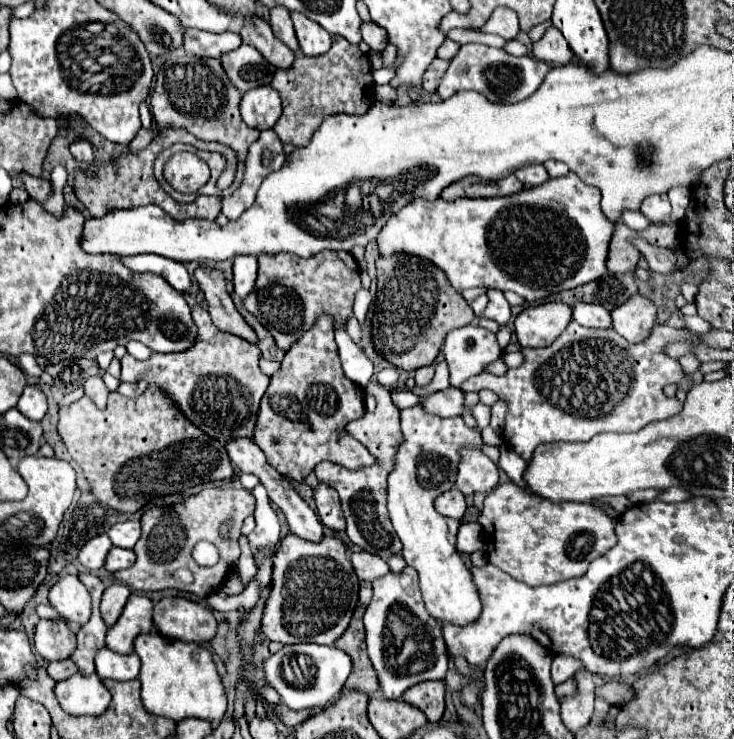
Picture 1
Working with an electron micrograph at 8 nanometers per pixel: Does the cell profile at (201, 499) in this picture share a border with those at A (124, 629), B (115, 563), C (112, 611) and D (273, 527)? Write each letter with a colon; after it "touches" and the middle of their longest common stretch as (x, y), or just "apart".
A: touches (139, 592)
B: touches (126, 567)
C: touches (124, 584)
D: touches (255, 502)

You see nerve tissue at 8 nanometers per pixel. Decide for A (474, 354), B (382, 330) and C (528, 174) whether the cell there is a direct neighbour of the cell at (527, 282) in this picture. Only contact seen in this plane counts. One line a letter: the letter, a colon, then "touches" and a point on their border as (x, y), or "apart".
A: apart
B: touches (429, 261)
C: touches (539, 184)

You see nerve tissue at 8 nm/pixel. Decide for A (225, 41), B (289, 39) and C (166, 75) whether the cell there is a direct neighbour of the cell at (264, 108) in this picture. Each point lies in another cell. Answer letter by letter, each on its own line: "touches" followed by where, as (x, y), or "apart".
A: apart
B: apart
C: touches (243, 118)

